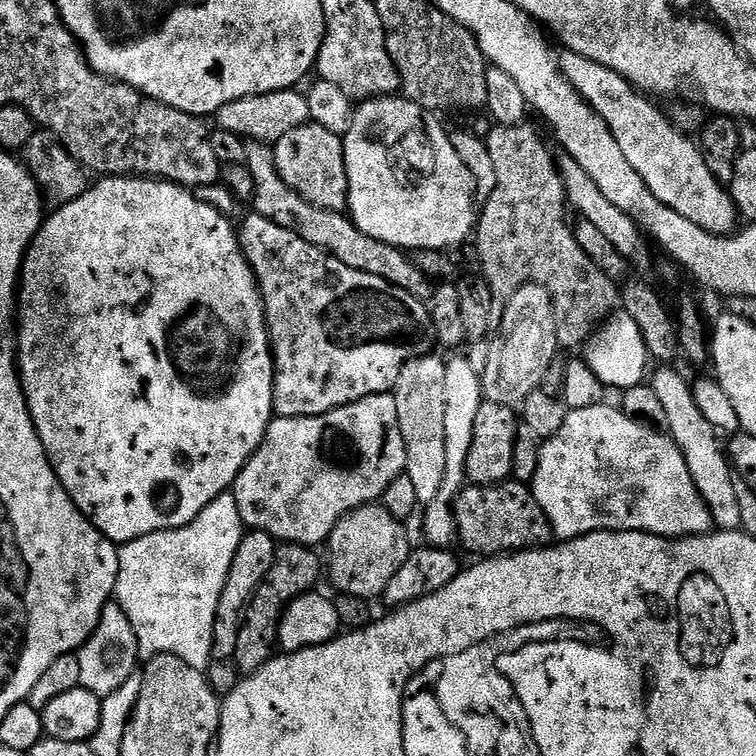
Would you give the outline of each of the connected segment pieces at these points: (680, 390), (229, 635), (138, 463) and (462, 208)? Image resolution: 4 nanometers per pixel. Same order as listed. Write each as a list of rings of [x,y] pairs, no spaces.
[[[660,366],[655,370],[655,374],[650,378],[650,386],[655,390],[658,398],[661,399],[662,406],[665,407],[666,420],[668,426],[668,434],[670,438],[675,441],[679,450],[686,460],[688,470],[690,470],[690,476],[694,480],[694,484],[703,496],[703,500],[707,504],[707,508],[711,510],[713,525],[721,531],[737,531],[741,525],[740,509],[738,509],[738,502],[736,502],[736,495],[734,489],[734,470],[729,462],[727,455],[725,454],[722,444],[716,440],[718,434],[710,422],[706,421],[706,418],[700,415],[700,411],[697,408],[697,404],[694,402],[692,387],[689,381],[685,381],[683,376],[678,371],[674,370],[672,366]]]
[[[245,531],[238,550],[234,550],[234,562],[230,562],[230,574],[226,574],[226,586],[222,586],[222,598],[218,598],[218,610],[214,618],[214,642],[212,643],[212,660],[207,666],[208,684],[217,696],[223,698],[236,688],[238,673],[233,663],[238,646],[238,630],[247,608],[258,586],[270,574],[278,547],[277,540],[265,532]]]
[[[105,176],[97,179],[80,197],[66,206],[55,209],[45,219],[28,247],[28,255],[24,258],[24,267],[20,273],[18,285],[18,367],[20,370],[20,383],[24,385],[24,397],[28,403],[28,409],[32,415],[32,421],[36,427],[38,438],[48,455],[48,461],[52,463],[52,469],[60,479],[60,484],[70,494],[70,498],[78,506],[80,513],[85,516],[97,530],[119,546],[129,544],[131,540],[142,538],[146,534],[154,534],[171,528],[186,526],[214,498],[225,495],[231,489],[232,484],[238,478],[238,474],[244,468],[244,464],[258,450],[262,438],[266,434],[268,424],[274,419],[272,399],[274,398],[274,374],[276,373],[276,361],[272,354],[272,342],[268,339],[268,316],[264,313],[264,295],[260,293],[260,287],[252,268],[246,262],[244,252],[240,248],[240,238],[234,224],[231,224],[218,209],[204,200],[199,200],[195,191],[172,184],[168,180],[145,178],[143,176]]]
[[[381,96],[375,100],[365,100],[353,111],[350,130],[342,139],[344,141],[344,157],[346,158],[346,178],[348,179],[348,207],[347,211],[352,221],[362,230],[362,234],[370,234],[370,238],[378,238],[378,242],[386,242],[395,248],[405,250],[419,250],[421,248],[443,248],[452,250],[455,244],[473,235],[478,219],[478,201],[476,187],[472,181],[470,170],[466,170],[466,162],[458,158],[458,150],[454,150],[449,129],[439,124],[437,117],[414,102],[396,96]]]

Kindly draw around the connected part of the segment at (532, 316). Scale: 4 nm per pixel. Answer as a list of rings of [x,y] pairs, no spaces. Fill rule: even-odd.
[[[540,284],[522,286],[510,300],[504,311],[498,334],[487,341],[488,357],[482,364],[480,385],[484,387],[484,399],[513,406],[523,405],[534,390],[540,388],[552,364],[557,363],[556,352],[561,351],[556,333],[556,315],[552,296]]]

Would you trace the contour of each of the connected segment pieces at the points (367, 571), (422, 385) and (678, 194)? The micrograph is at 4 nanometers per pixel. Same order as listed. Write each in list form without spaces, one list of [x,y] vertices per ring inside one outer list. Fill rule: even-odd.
[[[380,502],[356,508],[350,514],[342,517],[326,541],[326,549],[328,548],[326,564],[327,567],[328,564],[332,567],[332,584],[337,588],[335,591],[369,602],[375,601],[375,596],[376,599],[383,597],[390,578],[398,574],[402,562],[406,562],[409,552],[414,547],[413,541],[408,541],[408,532],[404,528],[407,528],[405,521],[394,518],[394,514],[390,514],[390,510],[386,510],[383,503]]]
[[[436,354],[417,356],[400,369],[394,389],[398,402],[398,426],[406,442],[406,474],[421,505],[438,498],[446,474],[446,363]]]
[[[567,50],[561,51],[558,59],[560,69],[564,71],[564,77],[572,83],[574,90],[578,90],[584,103],[590,105],[597,112],[602,118],[602,122],[606,122],[606,126],[610,126],[610,134],[614,134],[614,142],[618,142],[618,147],[622,149],[622,155],[630,161],[630,166],[634,166],[634,170],[638,170],[642,182],[646,182],[650,194],[654,194],[654,198],[658,198],[658,202],[670,206],[670,210],[682,214],[682,218],[690,218],[690,222],[702,226],[702,230],[713,232],[716,236],[728,236],[737,231],[738,213],[736,203],[732,201],[731,191],[721,184],[718,178],[714,178],[714,174],[710,174],[710,166],[706,166],[706,158],[700,153],[700,145],[693,137],[691,140],[690,137],[683,136],[648,101],[651,99],[645,93],[633,88],[631,82],[626,78],[614,74],[614,70],[610,70],[598,62],[590,62],[590,58],[582,58]]]

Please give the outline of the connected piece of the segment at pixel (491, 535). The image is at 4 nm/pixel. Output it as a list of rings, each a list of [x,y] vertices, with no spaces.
[[[505,482],[465,487],[456,498],[454,511],[459,543],[464,543],[466,551],[477,552],[480,558],[546,548],[554,540],[550,518],[546,518],[527,484]]]

